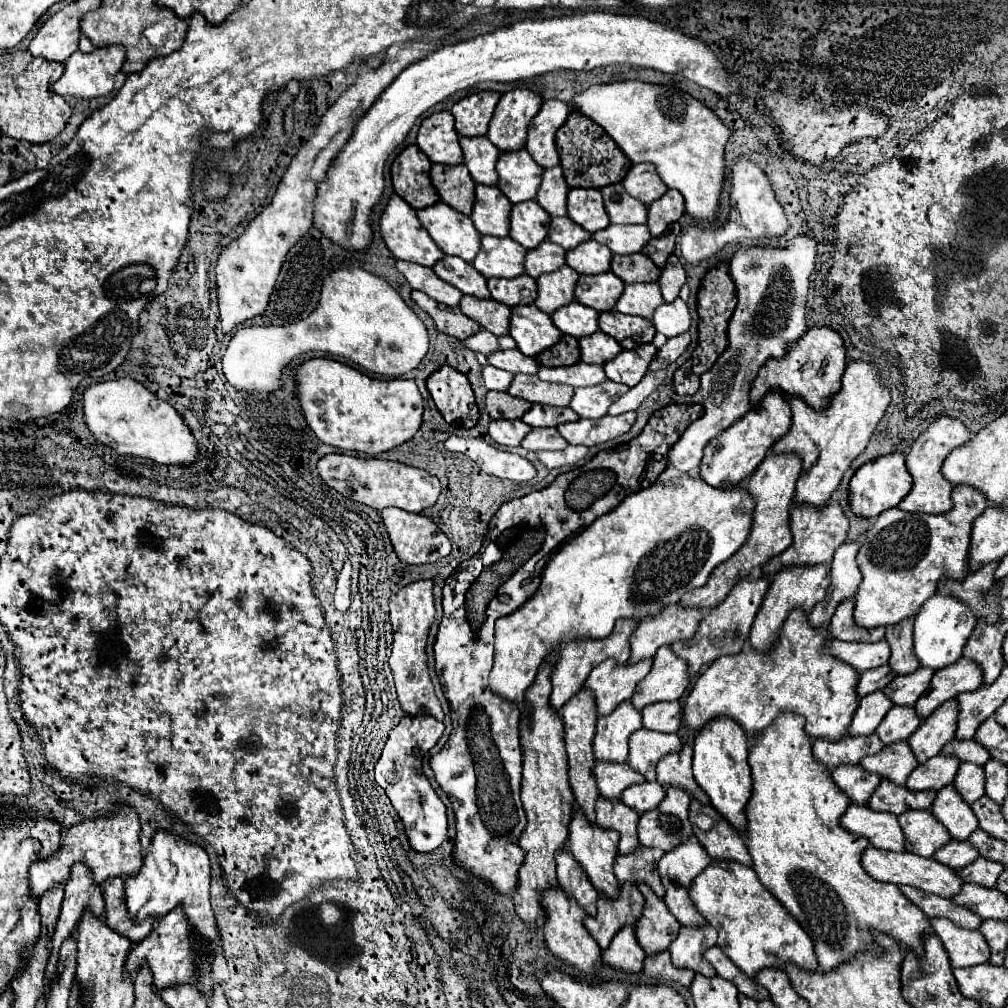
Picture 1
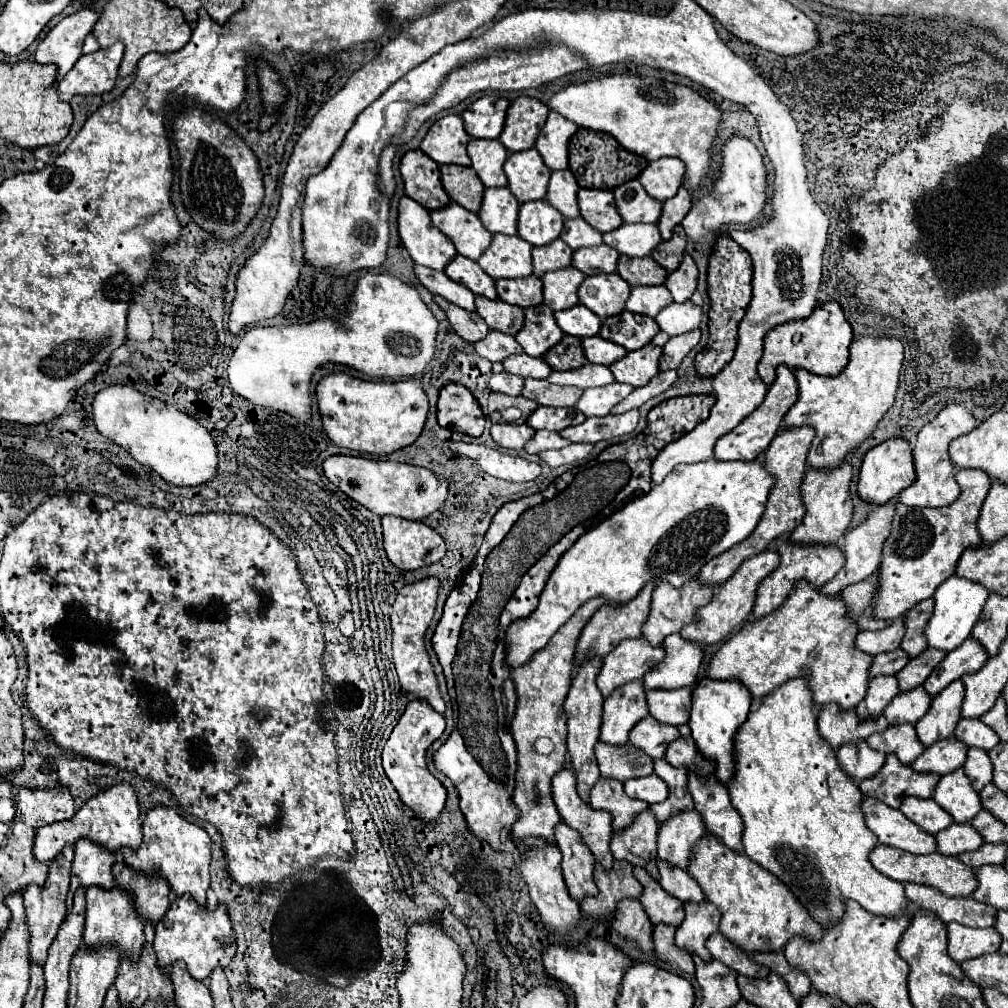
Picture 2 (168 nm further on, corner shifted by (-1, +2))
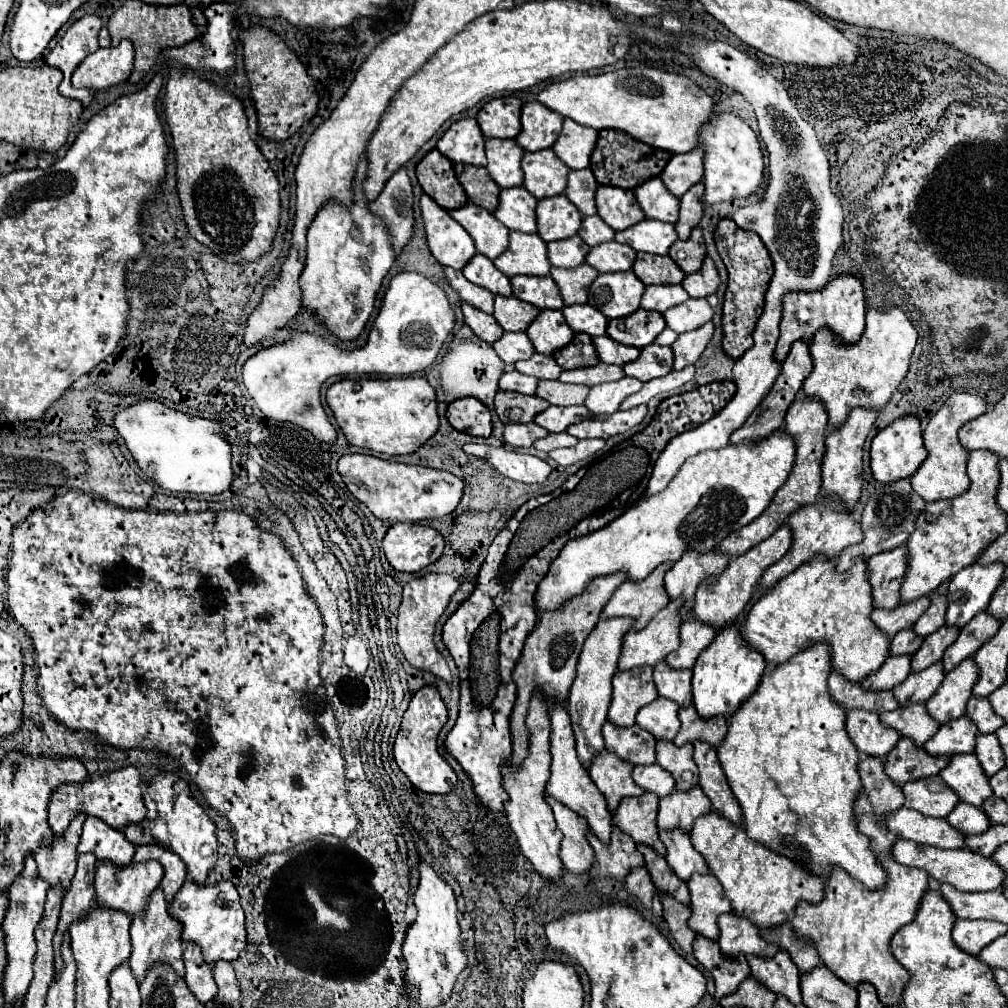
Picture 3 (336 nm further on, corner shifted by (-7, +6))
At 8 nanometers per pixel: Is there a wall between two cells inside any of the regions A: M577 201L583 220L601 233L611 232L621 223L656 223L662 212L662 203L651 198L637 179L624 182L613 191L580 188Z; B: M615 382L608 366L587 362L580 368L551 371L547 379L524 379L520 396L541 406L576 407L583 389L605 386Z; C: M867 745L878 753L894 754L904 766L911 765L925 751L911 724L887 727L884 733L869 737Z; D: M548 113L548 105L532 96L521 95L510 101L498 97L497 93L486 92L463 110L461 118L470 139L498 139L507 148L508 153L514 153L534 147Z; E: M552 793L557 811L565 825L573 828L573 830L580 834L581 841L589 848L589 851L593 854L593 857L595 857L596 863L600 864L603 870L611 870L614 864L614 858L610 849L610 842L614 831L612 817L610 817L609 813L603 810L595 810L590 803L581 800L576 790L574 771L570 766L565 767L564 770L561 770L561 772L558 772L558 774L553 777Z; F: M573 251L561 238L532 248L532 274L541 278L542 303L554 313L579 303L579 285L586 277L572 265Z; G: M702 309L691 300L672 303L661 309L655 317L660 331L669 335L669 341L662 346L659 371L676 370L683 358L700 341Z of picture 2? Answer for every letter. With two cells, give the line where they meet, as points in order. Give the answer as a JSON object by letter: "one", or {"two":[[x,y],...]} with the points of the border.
{"A":{"two":[[612,191],[616,212],[623,222]]},"B":{"two":[[545,379],[552,383],[572,385],[582,389]]},"C":"one","D":{"two":[[510,101],[504,120],[498,138]]},"E":"one","F":{"two":[[571,265],[547,271],[540,277]]},"G":{"two":[[698,329],[691,329],[688,332],[669,337]]}}

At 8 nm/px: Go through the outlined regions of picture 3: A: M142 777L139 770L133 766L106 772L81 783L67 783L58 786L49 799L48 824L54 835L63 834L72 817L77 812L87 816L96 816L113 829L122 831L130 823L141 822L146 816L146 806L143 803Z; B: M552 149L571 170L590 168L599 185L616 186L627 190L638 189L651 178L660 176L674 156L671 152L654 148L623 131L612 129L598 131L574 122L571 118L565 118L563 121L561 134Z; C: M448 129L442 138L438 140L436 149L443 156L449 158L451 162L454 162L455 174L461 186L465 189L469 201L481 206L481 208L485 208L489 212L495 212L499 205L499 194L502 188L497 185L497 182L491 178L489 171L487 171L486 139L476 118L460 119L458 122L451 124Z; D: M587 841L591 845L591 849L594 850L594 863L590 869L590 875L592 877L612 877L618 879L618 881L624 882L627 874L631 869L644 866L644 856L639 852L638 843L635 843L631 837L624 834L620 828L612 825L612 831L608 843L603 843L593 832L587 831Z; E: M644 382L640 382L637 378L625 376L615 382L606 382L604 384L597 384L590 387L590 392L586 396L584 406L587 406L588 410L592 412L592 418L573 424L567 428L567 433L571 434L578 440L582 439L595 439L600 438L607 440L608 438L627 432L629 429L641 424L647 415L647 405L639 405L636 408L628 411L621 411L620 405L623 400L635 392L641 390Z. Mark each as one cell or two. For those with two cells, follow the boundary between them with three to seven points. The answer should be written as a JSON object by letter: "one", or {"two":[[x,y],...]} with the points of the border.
{"A":"one","B":{"two":[[599,131],[597,141],[590,156],[590,167]]},"C":{"two":[[454,163],[471,163],[485,167]]},"D":"one","E":{"two":[[619,409],[612,413],[592,415]]}}

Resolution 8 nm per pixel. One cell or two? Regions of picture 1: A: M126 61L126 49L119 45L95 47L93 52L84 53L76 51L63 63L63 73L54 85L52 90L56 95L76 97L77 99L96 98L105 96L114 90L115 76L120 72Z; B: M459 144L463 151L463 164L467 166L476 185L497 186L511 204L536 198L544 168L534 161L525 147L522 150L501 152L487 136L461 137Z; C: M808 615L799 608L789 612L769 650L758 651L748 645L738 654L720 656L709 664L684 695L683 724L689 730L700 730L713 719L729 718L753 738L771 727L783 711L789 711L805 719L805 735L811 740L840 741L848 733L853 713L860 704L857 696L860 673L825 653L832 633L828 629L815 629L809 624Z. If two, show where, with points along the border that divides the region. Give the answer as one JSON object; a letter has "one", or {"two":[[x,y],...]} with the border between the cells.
{"A":"one","B":{"two":[[501,152],[495,163],[498,175],[497,185]]},"C":"one"}

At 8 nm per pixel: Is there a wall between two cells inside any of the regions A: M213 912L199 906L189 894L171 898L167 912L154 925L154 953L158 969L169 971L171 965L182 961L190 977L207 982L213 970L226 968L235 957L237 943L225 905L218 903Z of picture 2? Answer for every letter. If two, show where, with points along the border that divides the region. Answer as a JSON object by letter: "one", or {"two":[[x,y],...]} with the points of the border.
{"A":"one"}

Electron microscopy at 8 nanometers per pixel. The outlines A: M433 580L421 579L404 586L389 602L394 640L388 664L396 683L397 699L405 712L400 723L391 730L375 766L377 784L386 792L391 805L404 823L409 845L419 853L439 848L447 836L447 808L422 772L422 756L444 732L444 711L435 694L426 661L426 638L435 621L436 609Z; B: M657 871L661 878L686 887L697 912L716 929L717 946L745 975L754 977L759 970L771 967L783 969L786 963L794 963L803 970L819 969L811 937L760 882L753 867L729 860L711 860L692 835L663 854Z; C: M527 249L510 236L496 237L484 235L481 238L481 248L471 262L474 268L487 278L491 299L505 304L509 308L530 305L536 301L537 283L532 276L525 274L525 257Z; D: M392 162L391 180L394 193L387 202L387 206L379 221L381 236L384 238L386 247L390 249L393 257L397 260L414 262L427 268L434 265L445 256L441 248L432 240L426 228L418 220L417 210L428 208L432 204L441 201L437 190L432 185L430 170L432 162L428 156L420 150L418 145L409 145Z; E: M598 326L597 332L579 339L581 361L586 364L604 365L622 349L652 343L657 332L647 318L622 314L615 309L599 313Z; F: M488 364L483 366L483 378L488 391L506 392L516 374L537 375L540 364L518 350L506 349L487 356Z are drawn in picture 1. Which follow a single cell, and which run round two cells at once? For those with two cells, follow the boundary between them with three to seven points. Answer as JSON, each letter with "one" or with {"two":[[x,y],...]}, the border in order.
{"A":{"two":[[406,715],[428,714],[441,721]]},"B":{"two":[[711,860],[691,880],[687,888]]},"C":{"two":[[524,273],[511,278],[495,276],[487,279]]},"D":{"two":[[395,193],[406,202],[416,210]]},"E":{"two":[[599,330],[607,333],[623,348]]},"F":{"two":[[488,364],[502,369],[515,374]]}}

